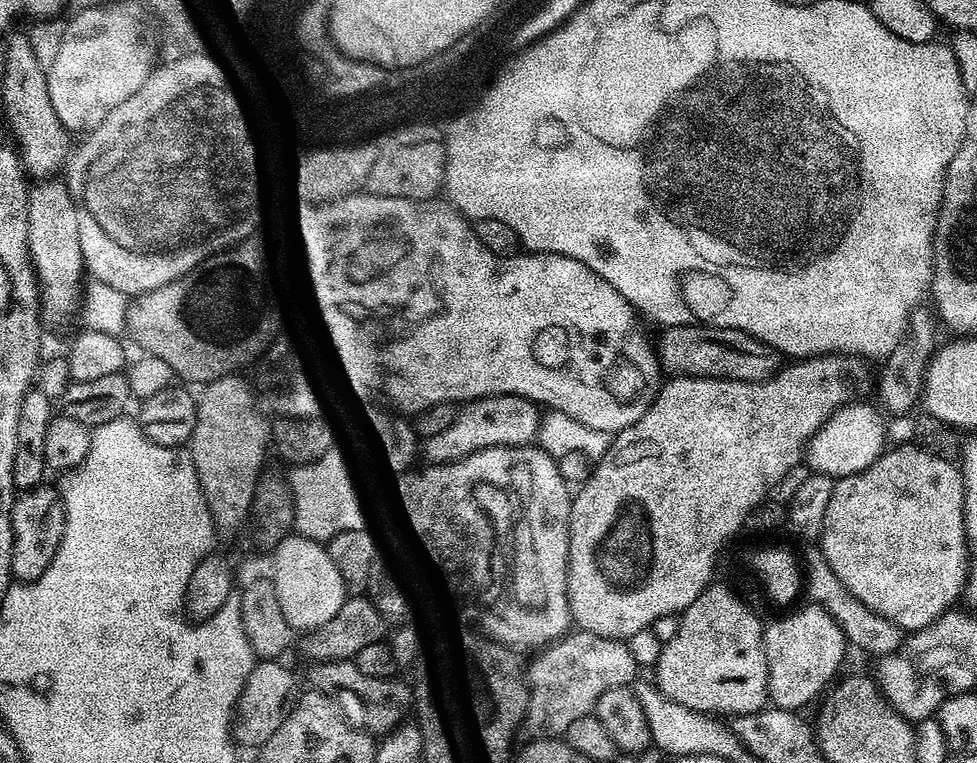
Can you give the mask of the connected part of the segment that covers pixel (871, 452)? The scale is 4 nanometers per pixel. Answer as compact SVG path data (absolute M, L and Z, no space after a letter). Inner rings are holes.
M845 403L820 428L806 452L806 464L813 473L839 478L866 470L885 451L884 416L872 404Z

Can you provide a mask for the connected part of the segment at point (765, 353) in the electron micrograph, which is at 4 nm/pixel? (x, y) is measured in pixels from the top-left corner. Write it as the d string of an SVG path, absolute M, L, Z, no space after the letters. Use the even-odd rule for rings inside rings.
M677 322L665 327L664 337L658 343L658 355L663 367L672 371L672 374L682 376L721 376L723 380L767 380L773 372L777 371L777 357L770 351L768 344L758 338L754 338L748 332L737 328L719 328L713 324L699 322Z

